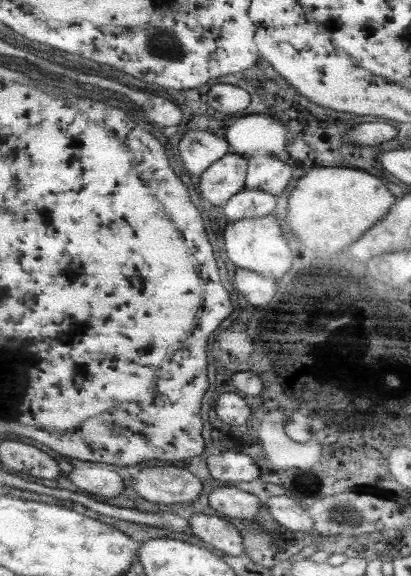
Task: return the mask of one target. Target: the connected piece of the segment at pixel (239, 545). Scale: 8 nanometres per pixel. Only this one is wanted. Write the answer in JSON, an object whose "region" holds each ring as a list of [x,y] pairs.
{"region":[[[192,513],[191,516],[192,533],[204,543],[231,556],[245,555],[245,538],[228,518],[203,513]]]}

